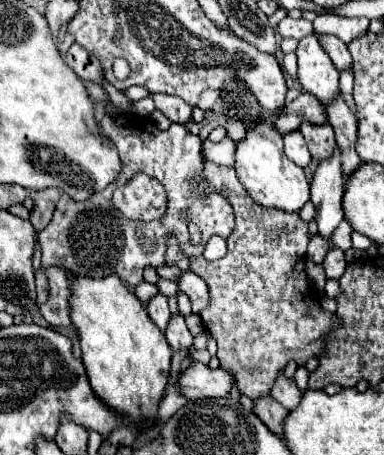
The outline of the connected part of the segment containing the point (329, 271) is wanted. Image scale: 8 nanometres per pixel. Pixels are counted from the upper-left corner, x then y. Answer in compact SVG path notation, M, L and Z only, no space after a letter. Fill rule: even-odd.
M331 248L323 260L323 268L325 268L325 274L327 278L333 278L333 280L339 280L347 268L347 262L345 262L345 252L339 250L339 248Z

